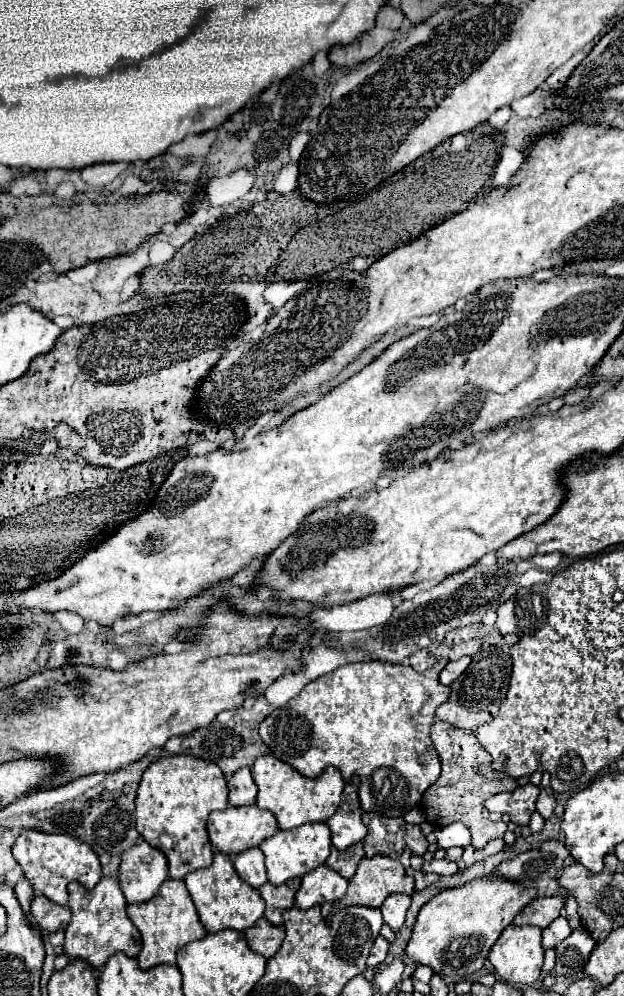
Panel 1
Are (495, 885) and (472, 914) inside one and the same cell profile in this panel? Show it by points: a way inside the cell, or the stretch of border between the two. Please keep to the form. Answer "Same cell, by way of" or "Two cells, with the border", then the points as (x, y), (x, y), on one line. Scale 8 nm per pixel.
Same cell, by way of (484, 902)

